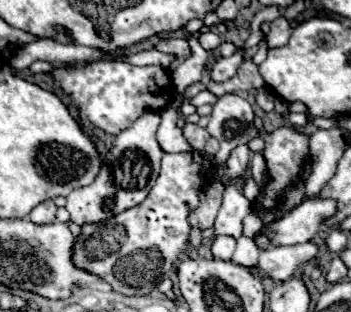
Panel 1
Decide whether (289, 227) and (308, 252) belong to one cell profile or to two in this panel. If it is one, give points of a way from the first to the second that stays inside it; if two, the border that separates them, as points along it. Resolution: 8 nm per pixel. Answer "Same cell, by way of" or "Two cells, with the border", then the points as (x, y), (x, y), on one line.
Two cells, with the border (272, 246), (278, 247), (283, 245), (294, 245), (311, 241)

